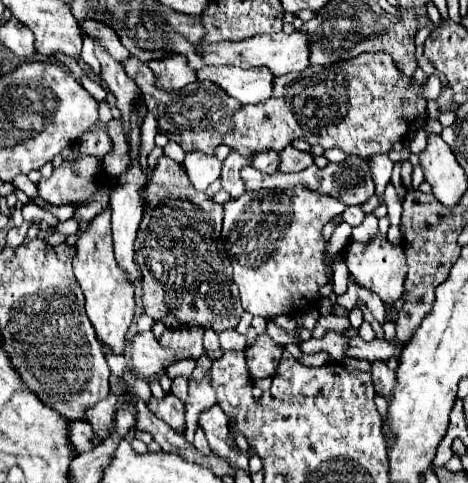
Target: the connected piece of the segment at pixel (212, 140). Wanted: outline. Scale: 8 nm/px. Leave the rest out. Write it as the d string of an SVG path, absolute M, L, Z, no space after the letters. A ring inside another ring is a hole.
M129 58L123 66L127 74L135 80L135 84L141 88L145 106L155 114L159 130L165 132L169 140L177 142L185 152L201 150L211 156L215 154L215 148L223 144L223 134L231 130L231 118L235 116L235 110L241 110L243 104L223 94L223 90L219 90L219 86L215 86L213 82L197 80L193 84L187 84L183 90L159 90L155 86L155 76L151 74L151 68L145 62Z

